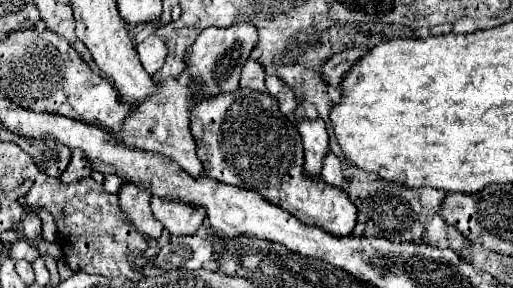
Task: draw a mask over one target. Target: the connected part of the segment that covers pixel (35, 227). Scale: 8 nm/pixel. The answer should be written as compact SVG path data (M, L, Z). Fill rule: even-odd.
M33 212L25 214L21 222L21 232L29 242L37 242L41 238L41 220Z

